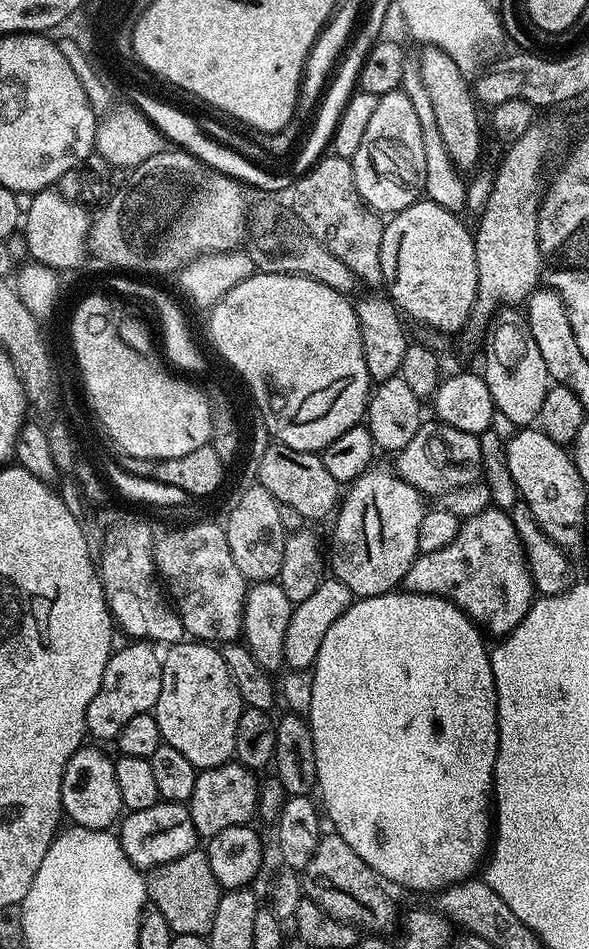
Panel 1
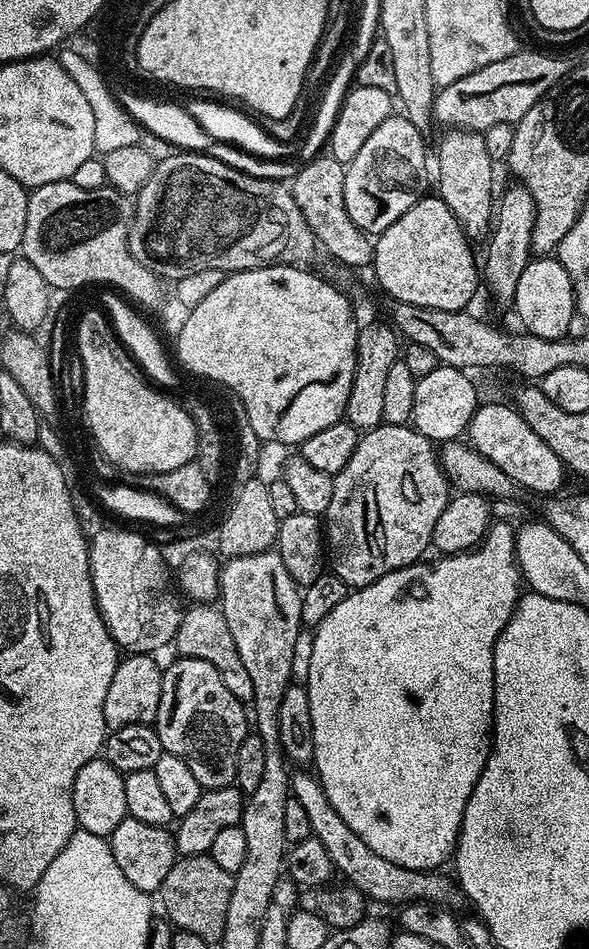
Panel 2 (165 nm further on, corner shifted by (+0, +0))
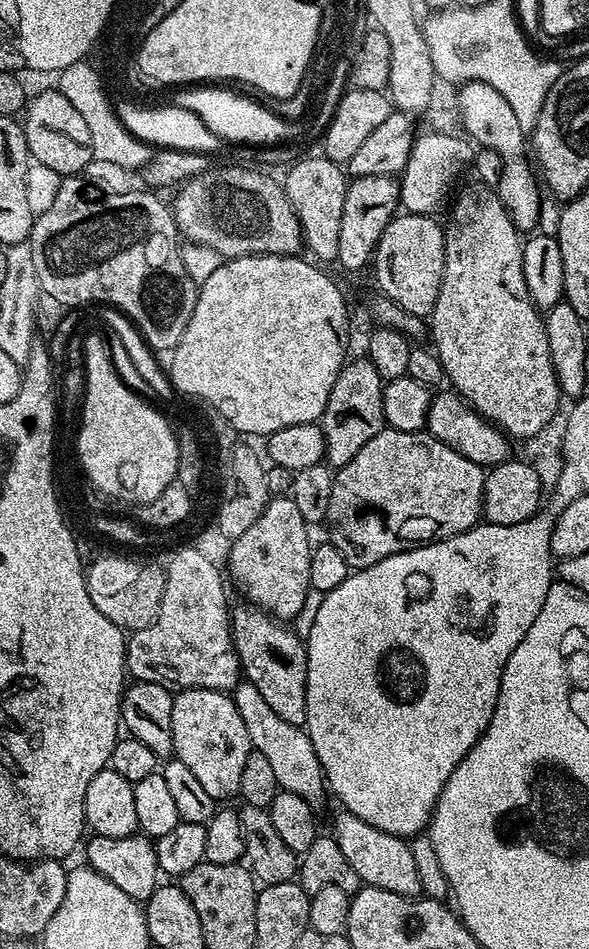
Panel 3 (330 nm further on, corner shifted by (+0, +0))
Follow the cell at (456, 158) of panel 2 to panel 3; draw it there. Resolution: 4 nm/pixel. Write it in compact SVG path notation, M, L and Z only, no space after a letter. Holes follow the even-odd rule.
M475 186L468 188L452 204L452 221L444 228L444 269L442 270L442 286L438 290L438 302L434 302L434 310L430 317L430 344L440 360L440 365L444 367L444 374L449 384L455 391L459 392L462 399L472 407L472 409L483 416L507 434L513 441L525 442L532 435L537 434L552 418L557 411L562 408L562 393L558 386L558 378L554 374L554 366L550 358L550 342L546 338L544 329L544 316L541 309L537 308L535 302L530 298L530 290L526 290L526 274L522 274L522 254L524 246L522 243L521 229L514 226L506 206L500 201L499 191Z

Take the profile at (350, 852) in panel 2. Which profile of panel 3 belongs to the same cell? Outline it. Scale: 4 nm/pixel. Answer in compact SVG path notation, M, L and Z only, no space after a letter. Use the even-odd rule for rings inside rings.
M241 682L236 685L231 697L238 706L238 714L242 714L242 722L246 725L246 734L250 734L254 751L270 761L280 789L298 794L298 798L306 798L306 802L310 802L314 809L323 809L324 792L326 796L324 771L318 762L318 754L314 754L314 746L307 731L301 725L278 718L278 714L274 714L274 706L268 705L266 698L262 698L258 686Z

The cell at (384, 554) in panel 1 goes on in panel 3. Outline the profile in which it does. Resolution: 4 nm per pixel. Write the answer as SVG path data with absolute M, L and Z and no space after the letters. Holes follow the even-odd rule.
M386 426L346 466L335 469L326 521L327 539L342 554L349 569L359 570L382 562L382 558L407 552L409 548L468 532L482 520L485 475L481 465L438 442L427 430L407 432Z

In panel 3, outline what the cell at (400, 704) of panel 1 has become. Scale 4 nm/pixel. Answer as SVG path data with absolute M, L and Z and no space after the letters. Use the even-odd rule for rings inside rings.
M481 522L468 532L451 536L445 540L433 540L419 548L409 548L390 558L382 558L369 568L353 571L340 586L324 593L324 601L314 617L314 626L306 638L308 650L308 677L306 678L306 718L303 727L318 754L318 762L324 771L327 787L340 799L343 811L370 822L386 834L411 838L419 836L429 827L432 812L438 798L450 778L450 774L466 758L466 754L478 742L480 735L490 726L490 718L496 709L500 693L502 670L514 654L514 646L526 638L526 630L538 618L546 594L554 582L554 557L549 550L549 536L546 526L529 522L527 524L490 524Z

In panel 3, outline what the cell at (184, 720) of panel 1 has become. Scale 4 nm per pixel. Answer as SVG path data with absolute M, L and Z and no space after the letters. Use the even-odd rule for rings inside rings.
M209 688L177 691L172 697L170 730L175 759L186 762L186 767L198 777L199 784L210 793L210 798L224 802L227 796L235 797L239 793L246 758L254 749L250 734L246 734L242 714L238 714L238 706L228 692Z

